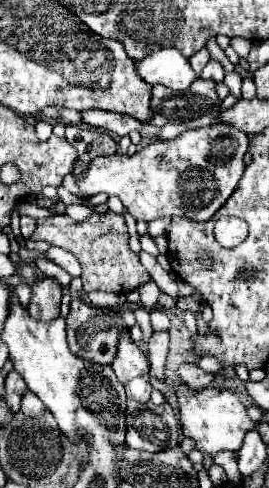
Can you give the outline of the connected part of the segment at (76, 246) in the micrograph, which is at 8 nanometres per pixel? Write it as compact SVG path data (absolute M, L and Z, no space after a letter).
M112 211L94 213L80 223L70 219L68 215L54 215L40 219L30 241L46 241L48 245L70 251L82 265L82 285L86 293L94 289L108 293L128 293L150 281L148 271L128 247L128 231L124 219Z

